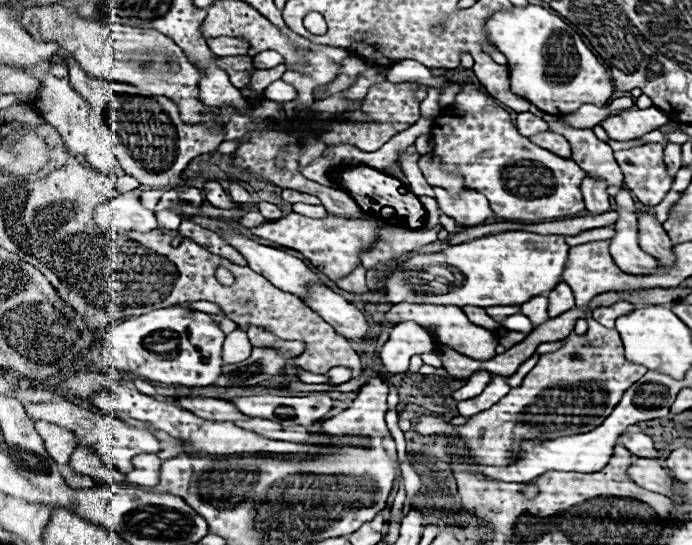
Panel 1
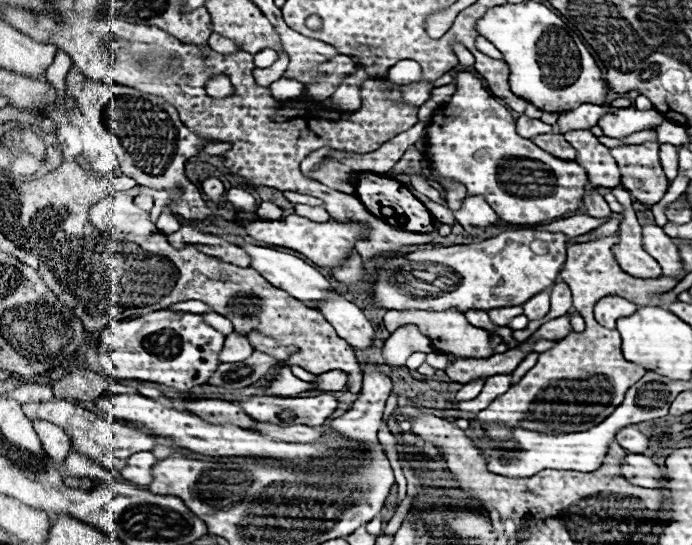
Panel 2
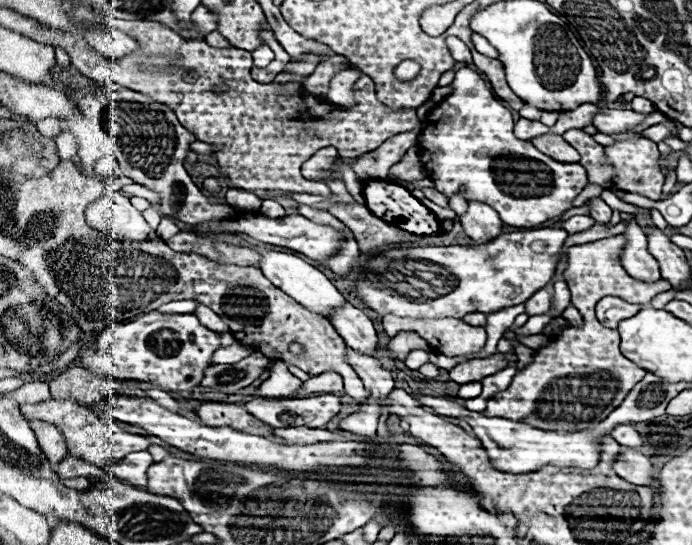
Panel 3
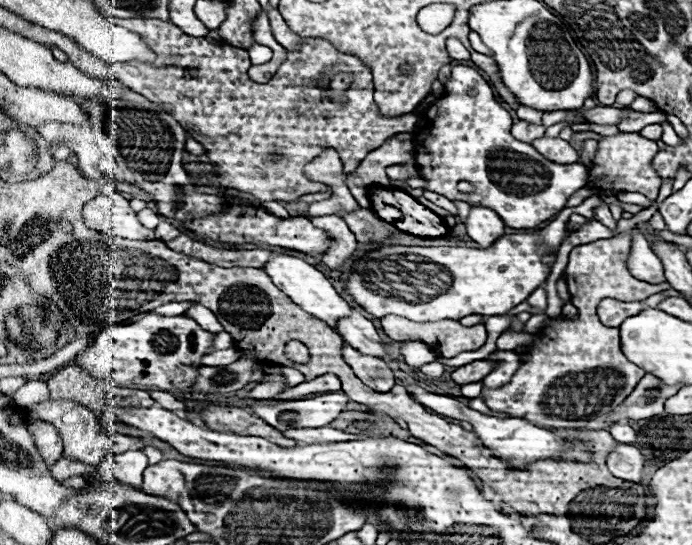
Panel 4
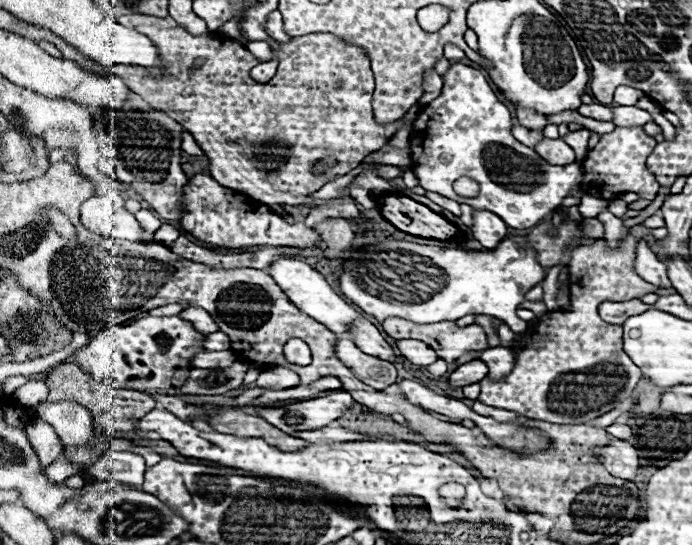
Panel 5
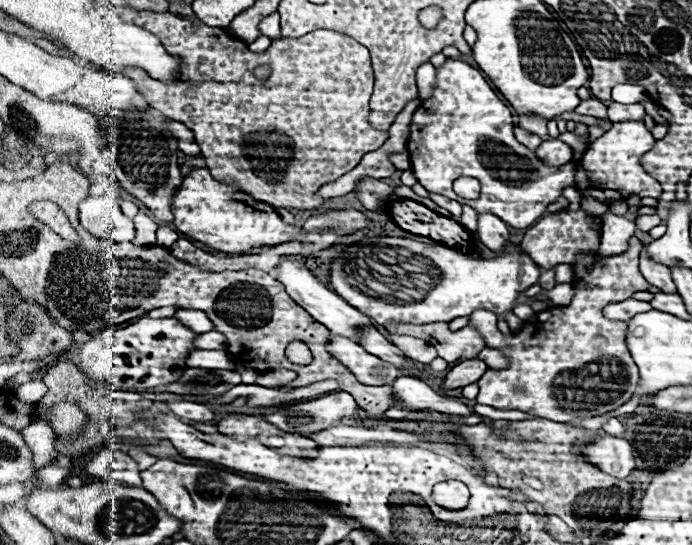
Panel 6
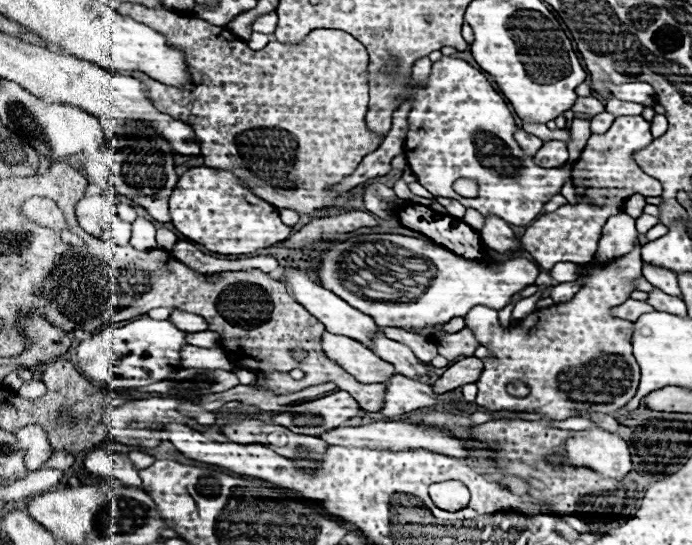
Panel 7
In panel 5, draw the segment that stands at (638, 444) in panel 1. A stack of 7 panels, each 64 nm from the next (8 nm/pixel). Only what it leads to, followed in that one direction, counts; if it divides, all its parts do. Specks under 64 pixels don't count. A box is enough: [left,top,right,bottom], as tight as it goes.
[608,422,632,440]

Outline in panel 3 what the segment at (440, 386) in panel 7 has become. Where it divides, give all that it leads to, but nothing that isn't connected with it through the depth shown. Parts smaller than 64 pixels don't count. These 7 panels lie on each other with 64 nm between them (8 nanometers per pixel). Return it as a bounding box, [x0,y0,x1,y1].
[450,352,516,384]

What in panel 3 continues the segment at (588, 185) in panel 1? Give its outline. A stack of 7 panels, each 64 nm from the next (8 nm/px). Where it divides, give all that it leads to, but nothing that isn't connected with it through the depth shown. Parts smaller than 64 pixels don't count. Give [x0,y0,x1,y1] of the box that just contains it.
[588,198,612,224]

